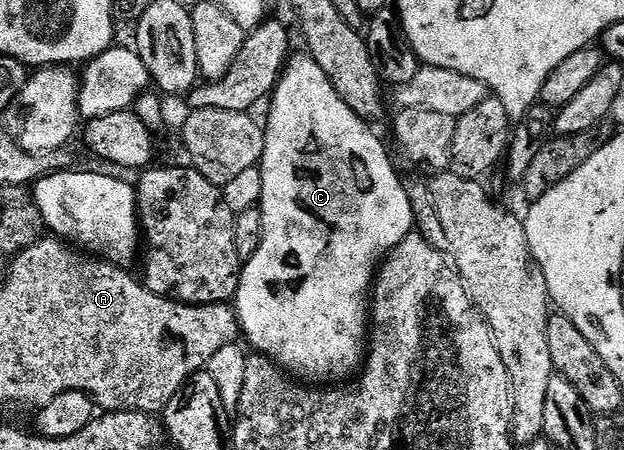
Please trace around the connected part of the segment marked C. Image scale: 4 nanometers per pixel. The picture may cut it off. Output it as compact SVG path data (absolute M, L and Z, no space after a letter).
M309 52L295 53L286 63L282 77L278 79L274 93L269 99L270 115L264 118L266 147L262 153L260 169L264 176L264 192L260 209L263 216L262 243L254 255L244 262L242 279L232 305L238 311L241 333L250 341L249 349L264 355L277 364L287 375L301 380L314 388L330 388L345 383L359 373L368 353L368 295L376 278L380 263L415 229L409 189L398 179L386 146L369 130L368 122L357 115L333 86L324 69L320 68Z

